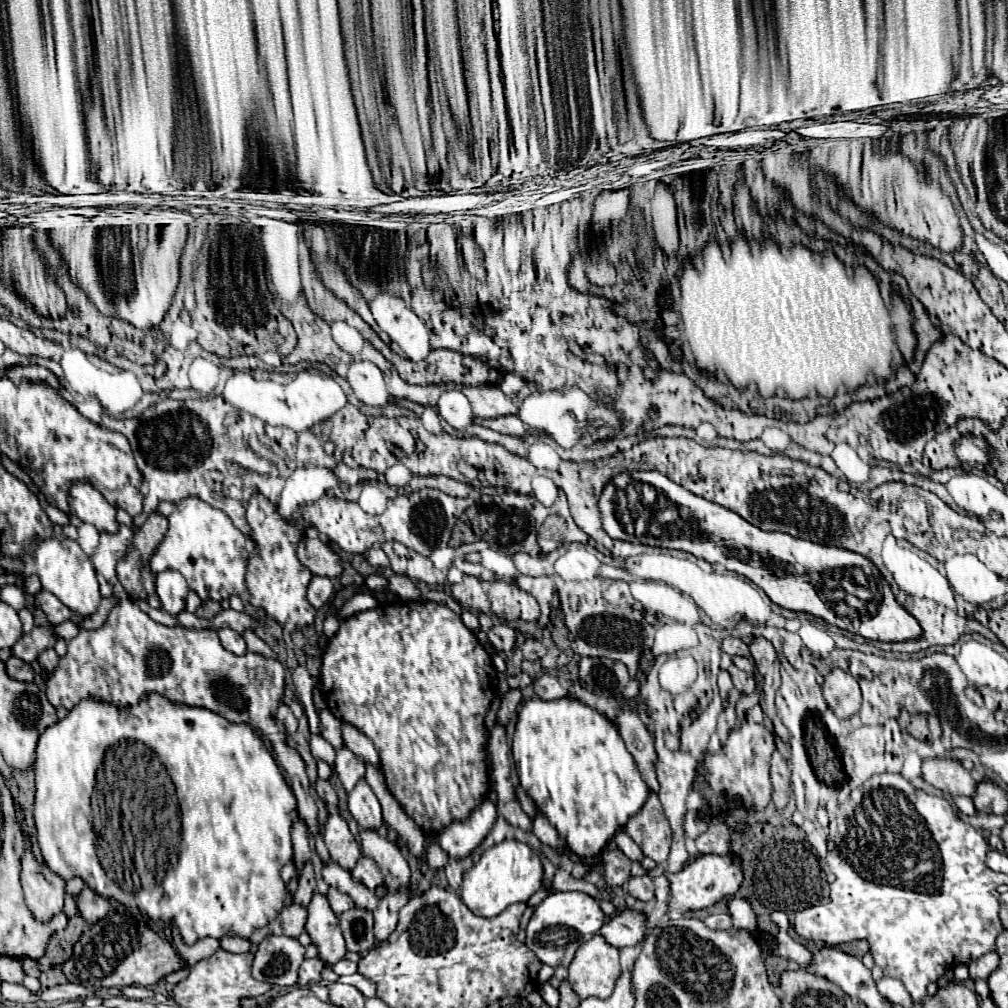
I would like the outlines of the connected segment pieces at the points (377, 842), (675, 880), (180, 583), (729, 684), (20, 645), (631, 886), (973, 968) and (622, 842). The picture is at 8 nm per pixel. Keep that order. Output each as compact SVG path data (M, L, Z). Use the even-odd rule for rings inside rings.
M360 830L360 834L364 856L376 862L376 866L384 874L386 886L392 890L406 888L410 884L410 868L400 850L386 838L378 836L378 832L374 830Z
M702 854L694 862L686 864L678 874L668 874L670 882L670 898L668 898L668 918L682 918L686 910L704 910L716 904L722 898L734 896L742 884L742 866L740 858L734 854L716 856Z
M166 570L156 576L156 594L160 598L162 610L176 616L186 606L186 594L188 594L186 580L176 570Z
M721 670L717 677L717 684L720 691L724 708L728 705L728 699L733 694L734 685L730 674L726 670Z
M38 608L34 612L34 622L36 622L34 630L30 634L22 636L10 648L10 654L16 656L16 658L20 658L26 664L32 664L42 650L52 648L54 642L56 642L56 638L52 636L52 624L46 620L46 616L42 614L42 610L38 610Z
M648 874L644 876L632 876L628 882L626 882L626 890L630 896L642 900L642 902L650 902L654 900L654 882L650 880Z
M990 952L990 954L986 954L986 956L968 964L970 980L986 980L996 968L998 968L998 954Z
M620 830L620 832L608 842L608 846L622 850L630 860L642 860L642 858L644 858L642 848L640 848L640 846L638 846L638 844L624 832L624 830Z

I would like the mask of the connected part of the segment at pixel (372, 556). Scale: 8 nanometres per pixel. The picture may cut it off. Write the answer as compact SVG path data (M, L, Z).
M378 544L368 550L368 562L370 562L372 566L380 566L380 568L388 568L388 566L390 566L384 550L382 550Z

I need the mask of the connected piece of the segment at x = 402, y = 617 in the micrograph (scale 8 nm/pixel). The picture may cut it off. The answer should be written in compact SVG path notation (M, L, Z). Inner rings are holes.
M410 600L410 602L382 604L374 610L364 610L364 612L358 612L346 620L342 620L338 632L330 638L328 648L322 656L320 684L322 684L324 702L328 704L330 712L338 720L348 722L354 728L358 728L362 734L366 734L372 740L372 744L376 746L376 750L380 754L380 770L384 774L388 792L402 804L406 814L410 814L410 818L414 818L414 822L418 822L418 826L424 832L430 832L430 834L440 832L456 820L466 820L470 816L470 812L478 806L478 802L482 802L488 796L488 792L492 788L492 780L490 780L490 764L488 764L488 750L486 750L488 730L484 726L484 718L486 718L486 712L490 708L490 702L492 702L494 690L496 690L496 668L492 664L490 654L484 650L484 646L472 634L472 630L468 630L462 624L460 616L454 614L448 606L428 602L428 600L420 600L420 602Z

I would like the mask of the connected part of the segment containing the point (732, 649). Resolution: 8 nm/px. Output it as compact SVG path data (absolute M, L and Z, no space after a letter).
M734 636L724 638L724 642L722 642L722 650L724 650L726 654L730 654L730 656L746 656L746 658L750 658L750 650L748 650L748 646L746 646L740 638L734 638Z

